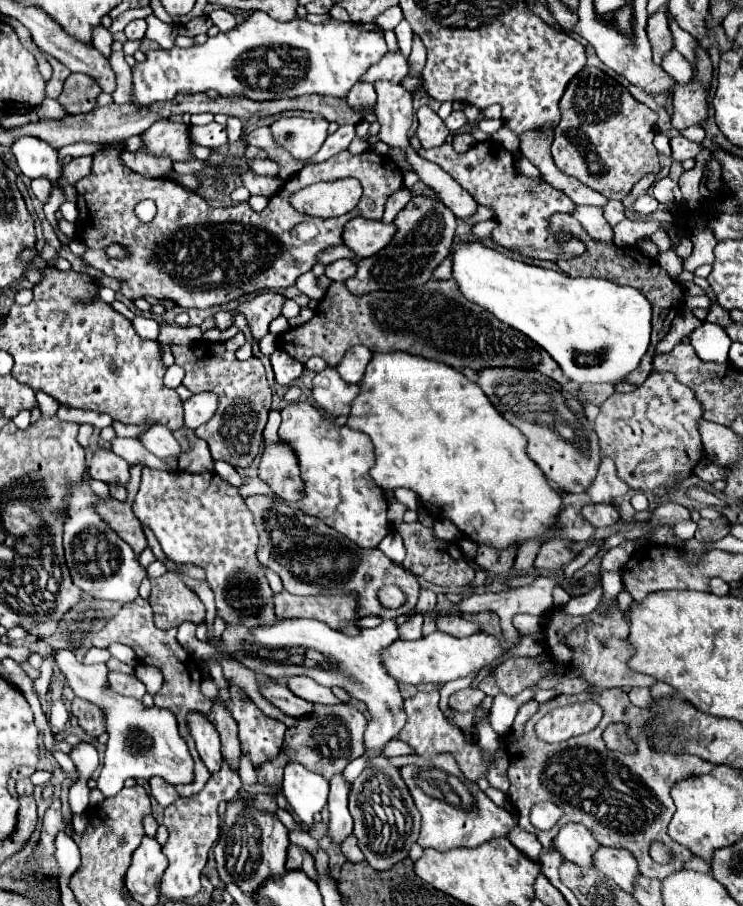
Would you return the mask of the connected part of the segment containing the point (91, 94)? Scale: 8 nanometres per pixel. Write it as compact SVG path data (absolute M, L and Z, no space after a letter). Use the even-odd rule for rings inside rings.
M71 73L65 79L63 93L59 95L59 103L67 109L67 113L87 113L95 109L95 97L101 93L101 87L83 73Z

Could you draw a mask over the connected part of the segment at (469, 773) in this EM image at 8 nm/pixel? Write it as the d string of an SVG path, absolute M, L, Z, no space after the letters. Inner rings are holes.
M607 689L601 695L597 695L597 703L603 707L603 719L601 723L585 735L567 739L563 743L545 743L539 741L535 735L535 723L549 713L551 709L559 705L569 705L575 701L591 699L591 695L557 695L547 703L539 705L537 715L533 715L525 723L523 737L515 739L513 733L499 737L499 749L495 751L495 757L489 761L483 757L483 749L475 743L467 743L463 731L449 723L447 717L443 717L439 709L439 693L417 693L415 697L407 699L403 709L407 713L407 723L403 725L403 731L399 731L399 739L405 741L409 747L415 749L421 757L433 757L437 753L449 751L455 755L459 767L463 769L463 775L469 781L479 781L485 777L491 787L505 793L509 803L519 813L519 827L535 833L543 845L543 849L551 849L553 835L557 835L557 827L565 823L581 823L585 825L595 839L601 845L621 847L633 853L633 857L639 863L639 871L645 877L663 879L673 871L683 869L683 863L691 857L691 851L687 851L683 845L675 843L667 835L667 825L675 813L673 799L669 795L669 789L675 781L691 777L691 775L703 775L713 769L713 763L703 761L695 755L687 753L655 753L649 749L647 735L643 733L643 721L649 717L647 709L635 707L627 693L621 689ZM611 723L625 723L627 735L637 745L637 751L631 755L621 755L609 749L601 739L601 733ZM539 801L551 801L561 807L563 817L557 821L557 825L549 831L539 831L529 821L529 809ZM653 841L661 841L671 849L669 863L661 865L651 859L649 847Z

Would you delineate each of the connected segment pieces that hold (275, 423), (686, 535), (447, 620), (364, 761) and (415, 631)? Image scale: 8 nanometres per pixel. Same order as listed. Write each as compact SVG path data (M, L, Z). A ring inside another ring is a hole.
M269 411L269 421L267 421L267 427L263 431L263 437L265 439L275 439L277 435L277 429L279 429L279 423L281 423L281 413L279 411Z
M689 519L677 523L673 526L673 529L675 531L675 535L677 535L679 539L688 540L694 537L697 530L697 524L693 520Z
M439 617L437 619L437 629L443 633L449 633L453 637L467 637L475 631L479 631L479 627L471 621L463 621L457 617Z
M361 755L359 759L353 759L353 761L345 767L345 777L347 777L349 781L355 781L369 765L371 765L371 757L369 757L369 755Z
M415 613L409 621L409 625L399 625L399 637L401 639L419 639L421 637L421 625L423 625L423 615Z

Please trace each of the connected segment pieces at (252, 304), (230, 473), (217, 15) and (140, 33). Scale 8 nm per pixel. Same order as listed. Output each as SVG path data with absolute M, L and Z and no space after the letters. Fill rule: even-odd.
M267 291L267 293L259 293L253 299L241 303L235 311L243 313L247 317L253 335L259 339L259 337L263 337L269 331L269 323L275 317L279 317L279 311L281 311L285 301L287 301L285 295Z
M215 461L215 473L217 473L221 479L225 479L227 483L235 485L235 487L241 485L241 475L237 473L237 469L235 469L233 465L229 465L229 463L225 463L225 461Z
M215 7L215 9L209 13L209 17L211 17L211 21L213 21L221 31L227 31L227 29L231 29L231 27L237 25L233 13L229 13L229 11L223 9L223 7Z
M135 19L125 27L125 35L127 35L127 39L143 39L145 29L147 29L145 19Z

